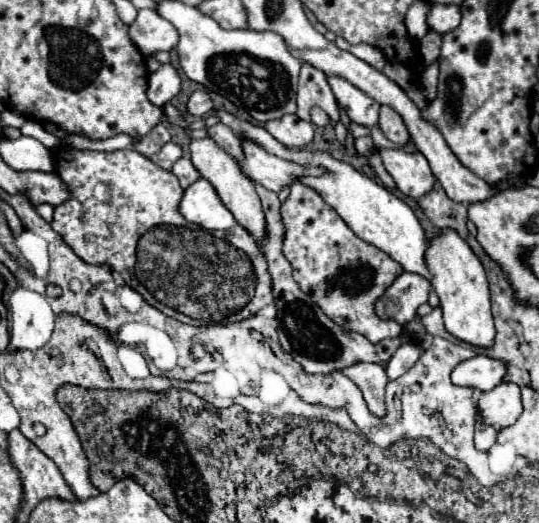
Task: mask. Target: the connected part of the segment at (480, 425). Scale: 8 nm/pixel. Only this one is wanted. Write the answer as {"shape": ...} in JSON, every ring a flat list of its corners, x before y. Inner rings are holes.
{"shape":[[477,417,475,423,475,447,479,451,489,451,489,447,497,441,497,429,493,425,483,423,483,419]]}

